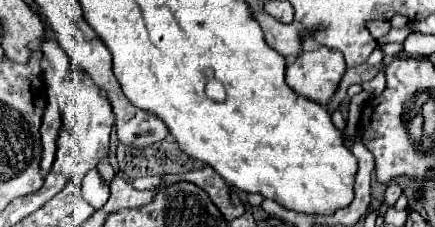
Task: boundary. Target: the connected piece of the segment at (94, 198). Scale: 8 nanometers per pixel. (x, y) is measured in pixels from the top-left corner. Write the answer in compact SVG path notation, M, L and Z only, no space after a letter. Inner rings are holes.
M92 169L86 173L84 181L82 181L82 195L84 199L94 207L94 209L100 209L104 207L104 203L108 201L108 195L110 195L110 189L108 185L104 185L104 181L100 179L98 171Z

